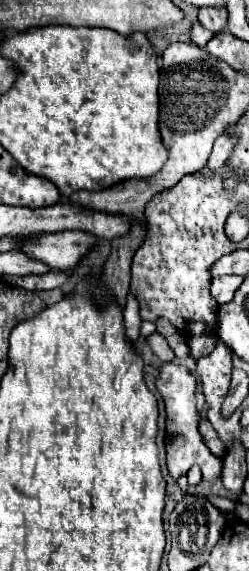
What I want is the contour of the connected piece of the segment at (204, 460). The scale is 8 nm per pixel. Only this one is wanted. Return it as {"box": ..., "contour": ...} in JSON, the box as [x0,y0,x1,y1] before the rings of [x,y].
{"box":[156,365,222,481],"contour":[[[164,365],[160,371],[160,377],[156,381],[158,391],[164,397],[166,403],[166,451],[168,451],[168,471],[174,479],[188,473],[192,465],[198,465],[202,469],[204,481],[216,481],[222,475],[222,459],[212,455],[208,447],[202,443],[202,437],[198,433],[198,409],[196,409],[196,377],[184,367],[184,365]]]}

